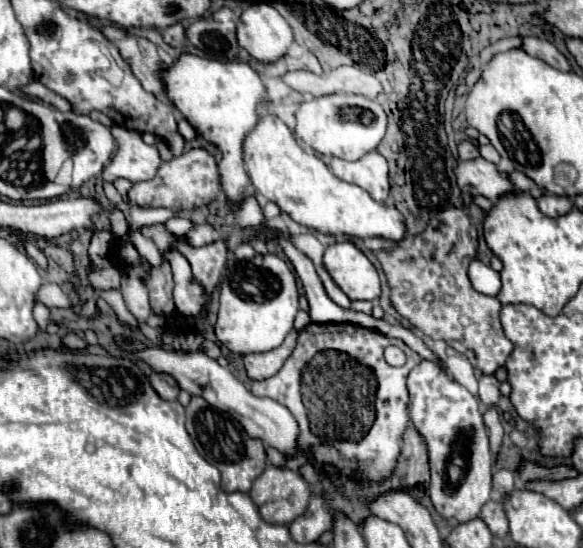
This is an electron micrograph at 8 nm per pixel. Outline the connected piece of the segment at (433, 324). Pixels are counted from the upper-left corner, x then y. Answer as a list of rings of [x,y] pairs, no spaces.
[[[446,209],[438,213],[426,227],[424,233],[416,235],[412,245],[400,245],[392,249],[390,253],[378,253],[378,261],[382,263],[382,269],[386,273],[390,291],[392,291],[392,305],[396,311],[406,317],[412,325],[416,325],[424,335],[432,339],[446,341],[452,349],[466,355],[472,367],[478,367],[484,375],[494,375],[498,367],[506,363],[506,357],[514,349],[514,345],[504,337],[502,325],[500,325],[500,301],[490,295],[482,295],[474,291],[470,279],[468,279],[468,265],[476,259],[478,253],[478,233],[476,227],[470,223],[464,211],[460,209]]]

